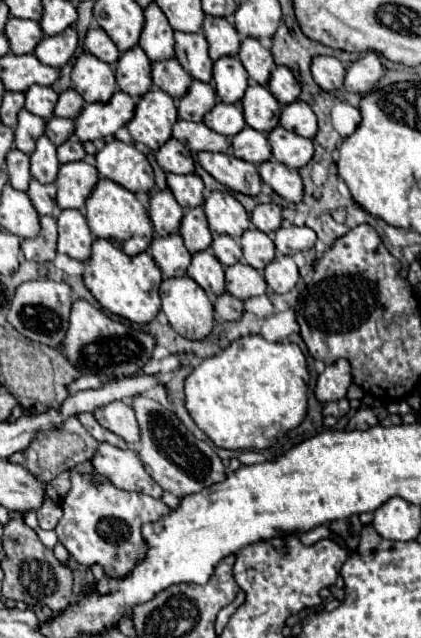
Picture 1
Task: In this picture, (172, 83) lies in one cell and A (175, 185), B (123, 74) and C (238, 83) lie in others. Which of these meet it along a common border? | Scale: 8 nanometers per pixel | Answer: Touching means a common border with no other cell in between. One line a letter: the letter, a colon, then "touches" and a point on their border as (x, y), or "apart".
A: apart
B: touches (150, 74)
C: apart

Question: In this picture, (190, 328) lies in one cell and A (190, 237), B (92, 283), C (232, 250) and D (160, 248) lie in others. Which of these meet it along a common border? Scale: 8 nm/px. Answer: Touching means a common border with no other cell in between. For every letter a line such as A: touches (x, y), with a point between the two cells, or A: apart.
A: apart
B: touches (159, 294)
C: apart
D: touches (174, 276)

